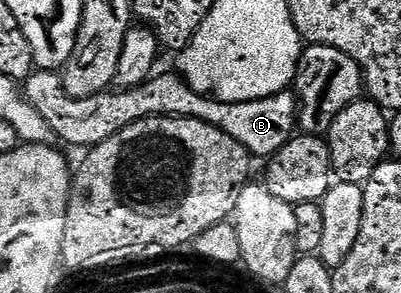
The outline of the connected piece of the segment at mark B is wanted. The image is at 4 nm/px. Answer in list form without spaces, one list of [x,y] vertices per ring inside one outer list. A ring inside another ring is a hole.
[[[36,70],[25,81],[25,96],[35,106],[52,127],[54,134],[67,143],[73,143],[82,149],[101,145],[109,137],[120,135],[129,125],[142,119],[171,115],[175,119],[200,119],[233,137],[252,157],[267,155],[273,157],[283,146],[295,138],[299,126],[299,101],[294,90],[288,89],[261,97],[253,101],[233,101],[226,103],[202,95],[187,84],[182,74],[156,74],[139,87],[126,89],[108,89],[99,95],[74,99],[67,94],[62,78],[54,71]]]

